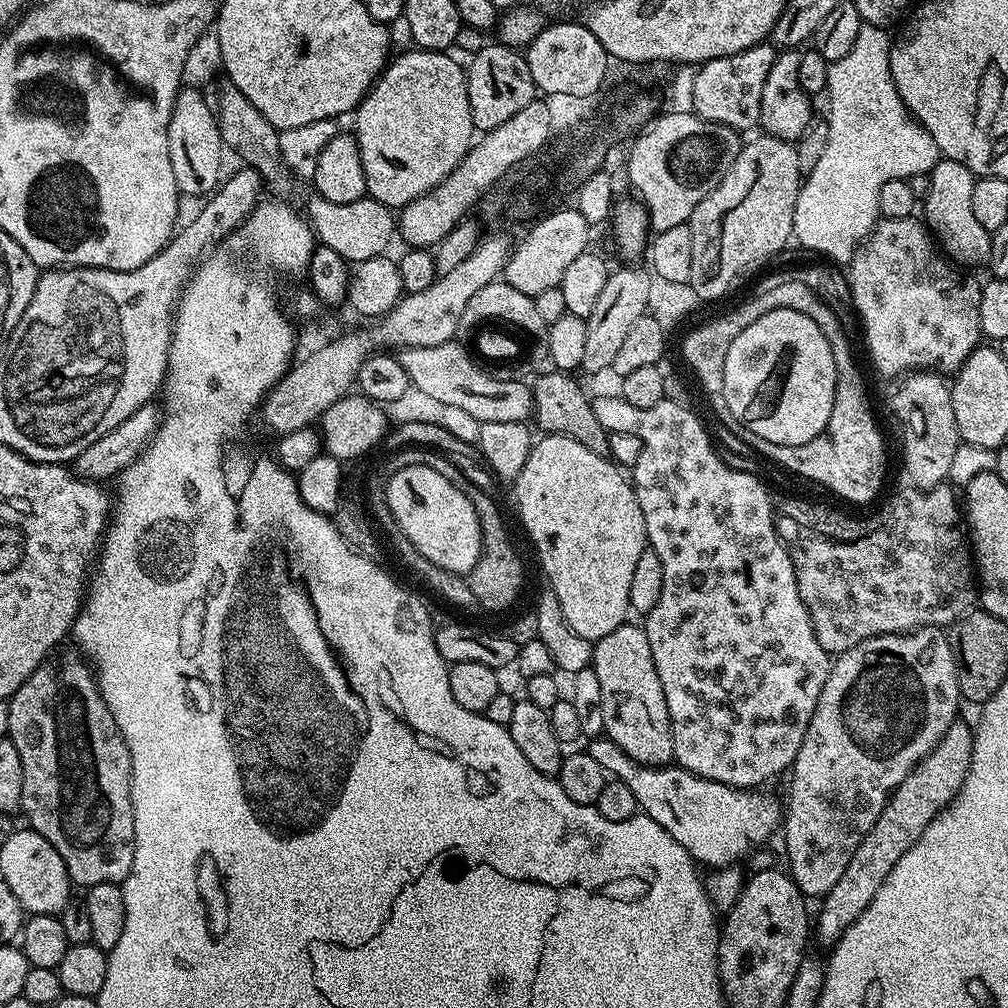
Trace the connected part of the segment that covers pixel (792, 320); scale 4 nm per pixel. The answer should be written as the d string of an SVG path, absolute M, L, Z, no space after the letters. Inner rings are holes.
M772 308L770 314L762 314L762 318L758 318L758 322L751 323L742 334L738 335L738 338L734 338L734 342L730 342L730 350L726 354L725 384L722 399L728 405L728 411L736 420L737 425L743 426L745 424L751 435L757 435L768 442L777 443L779 446L802 446L813 440L818 434L822 434L826 422L830 422L830 410L834 410L835 385L836 363L834 362L834 354L830 350L830 342L826 338L826 334L822 334L822 330L818 330L818 322L806 318L806 314L798 314L798 310Z

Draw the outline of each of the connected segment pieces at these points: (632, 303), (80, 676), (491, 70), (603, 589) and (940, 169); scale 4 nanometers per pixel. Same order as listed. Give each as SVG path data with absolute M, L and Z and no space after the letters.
M624 266L609 271L606 278L606 286L602 289L602 294L598 298L598 303L594 305L594 310L586 317L586 346L584 347L584 357L580 363L580 368L588 372L608 372L611 369L614 357L618 355L618 350L626 338L630 326L638 322L638 318L646 315L647 294L650 289L652 276L643 267Z
M56 650L49 654L40 663L38 670L34 670L34 674L30 674L26 682L22 682L20 689L10 697L6 704L8 707L6 736L14 742L14 746L18 746L18 758L22 758L22 802L20 803L22 816L28 819L25 821L35 832L42 834L42 838L46 838L46 842L54 846L54 850L58 850L58 854L62 854L62 862L66 862L66 870L70 868L130 868L134 866L134 810L132 809L132 767L126 750L126 742L102 698L100 686L94 679L93 669L85 663L79 651L60 651Z
M499 42L485 43L481 52L475 53L466 64L468 97L470 98L470 118L472 127L483 134L510 122L518 110L526 110L532 100L537 99L538 89L534 78L530 78L530 66L523 51L507 48Z
M544 434L539 437L533 443L532 449L530 450L530 458L526 458L526 466L522 466L522 470L516 475L514 481L514 487L516 487L516 508L520 511L520 520L524 523L524 528L528 531L528 536L532 539L532 544L536 547L536 552L540 555L540 564L544 567L544 572L548 575L547 587L554 594L558 594L558 606L562 606L562 615L566 617L566 622L570 622L570 630L574 630L574 634L580 635L582 638L591 640L593 642L606 638L606 634L612 633L614 630L618 630L618 626L622 626L630 616L630 609L628 603L630 602L630 582L634 579L634 565L638 562L638 557L642 555L642 550L648 547L648 535L646 534L646 522L642 518L642 506L638 506L638 498L636 497L635 487L630 483L627 475L623 476L624 473L619 467L608 456L599 456L594 454L590 450L586 450L586 446L582 446L582 442L578 442L572 436L561 436L559 434Z
M942 158L931 172L927 173L928 192L922 198L922 219L929 232L932 233L937 245L946 253L947 259L951 263L959 266L964 270L976 270L979 266L987 265L990 258L990 242L992 241L991 232L987 232L985 228L979 224L978 218L974 218L974 186L977 177L972 175L972 171L966 166L962 166L962 162L954 162L953 160Z

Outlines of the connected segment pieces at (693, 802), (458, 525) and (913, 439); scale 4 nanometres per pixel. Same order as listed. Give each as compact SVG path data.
M605 736L593 737L586 746L588 756L594 758L611 777L626 783L633 791L639 809L660 826L688 853L692 859L708 868L729 867L754 848L762 845L782 824L782 804L772 796L753 789L732 788L728 784L702 779L677 765L654 768L630 758L613 740Z
M414 465L406 466L390 477L384 488L385 502L390 506L390 511L401 526L402 534L413 543L414 550L428 558L434 566L442 567L443 570L467 574L478 562L482 550L482 530L480 519L474 510L474 502L450 482L450 478L442 478L436 470L430 470L430 466Z
M913 370L899 377L895 384L896 389L888 396L888 404L904 427L904 468L917 489L937 488L948 480L950 462L954 462L954 454L962 446L958 422L954 422L949 381L935 370Z

